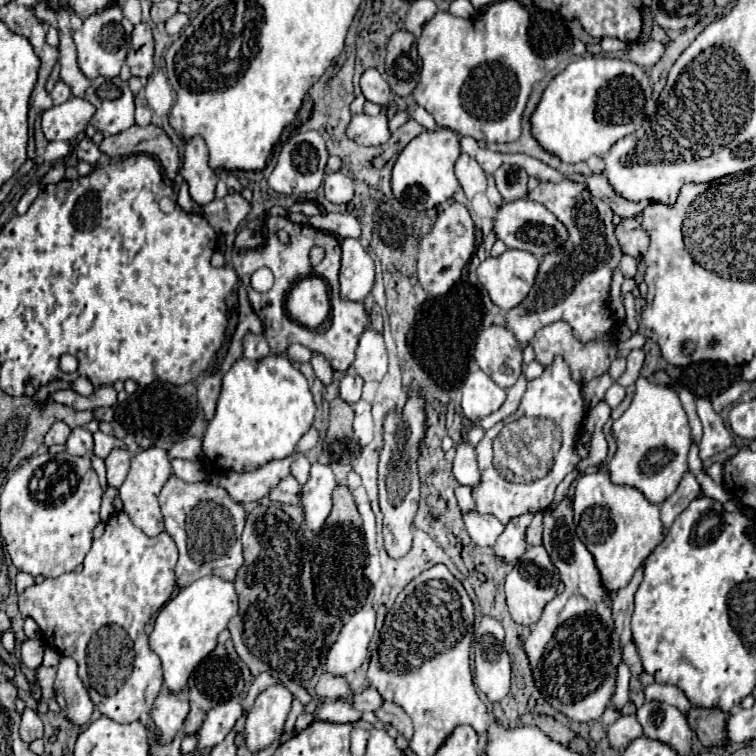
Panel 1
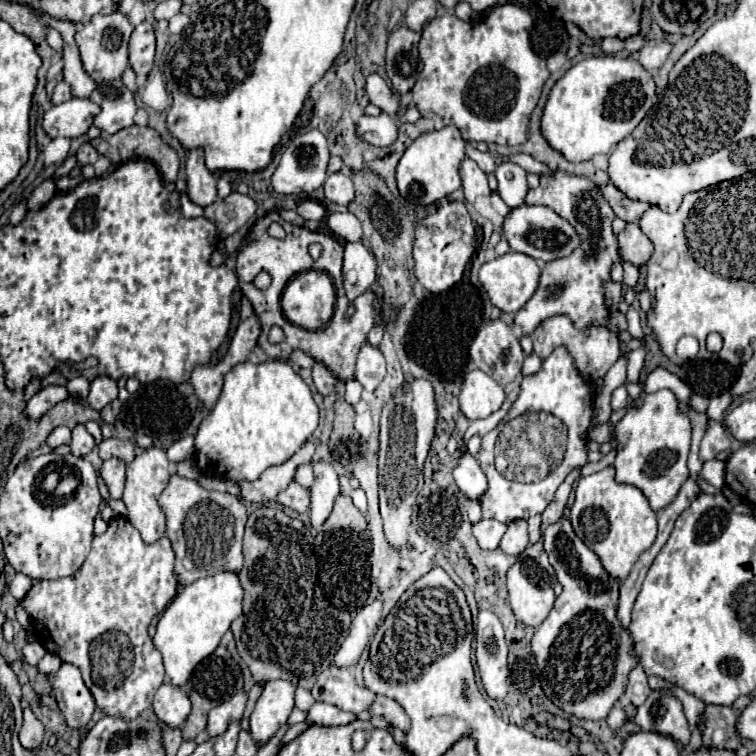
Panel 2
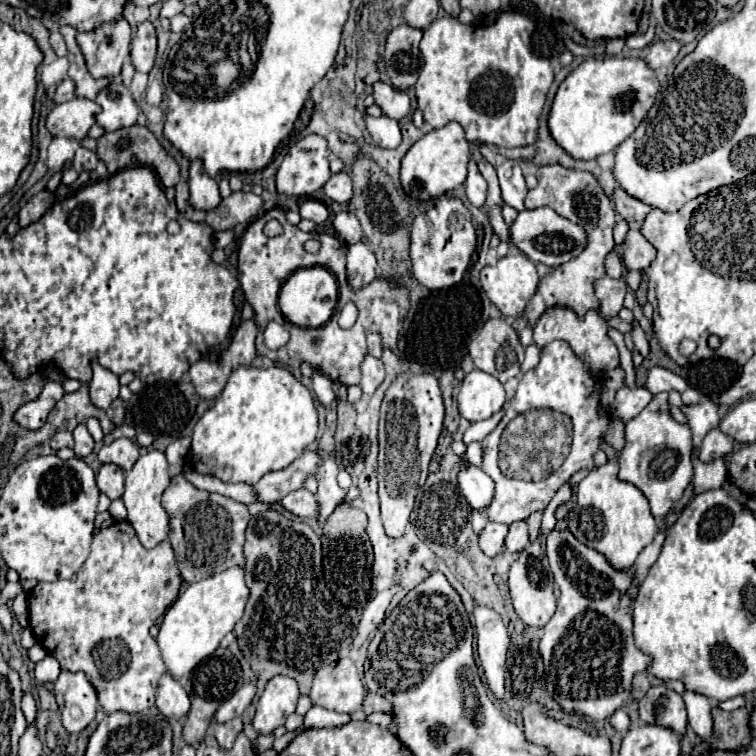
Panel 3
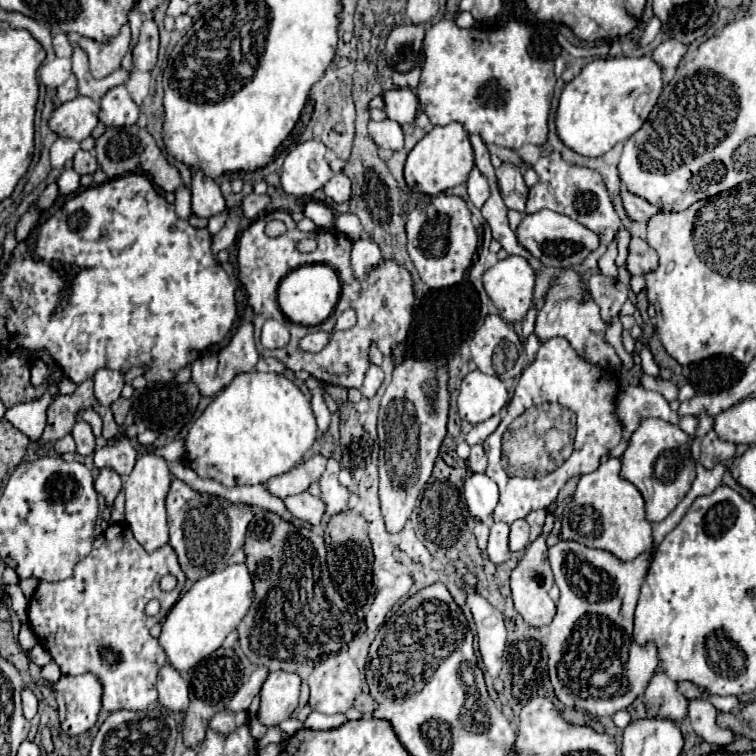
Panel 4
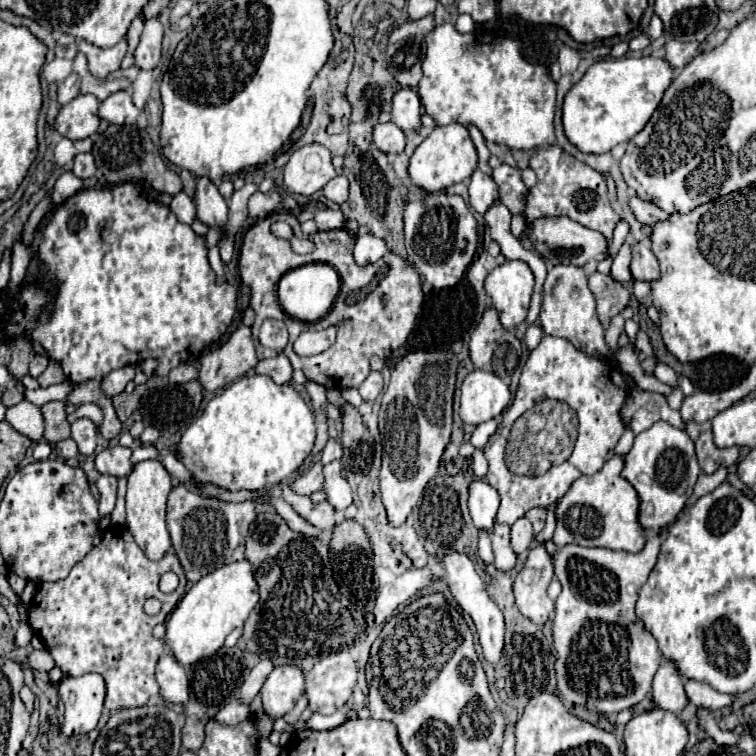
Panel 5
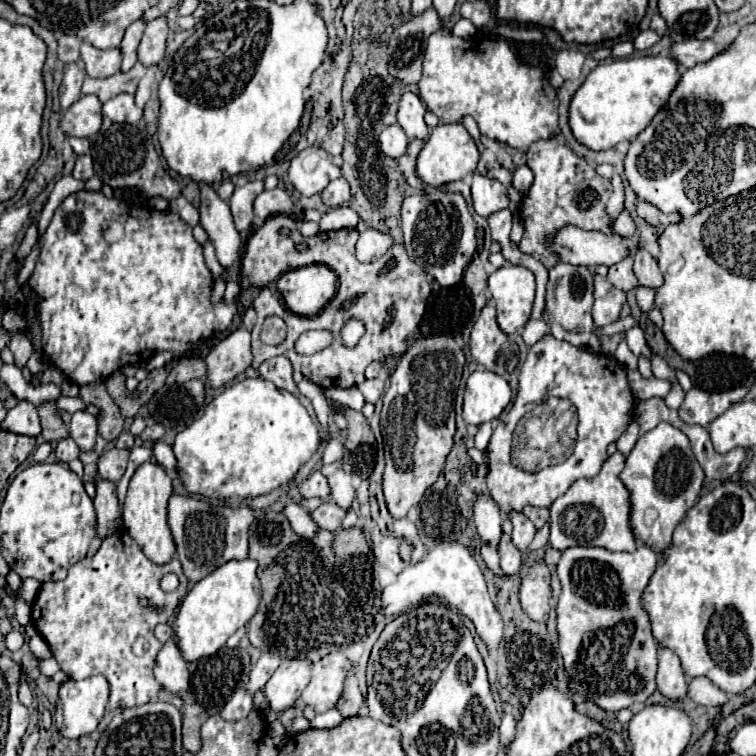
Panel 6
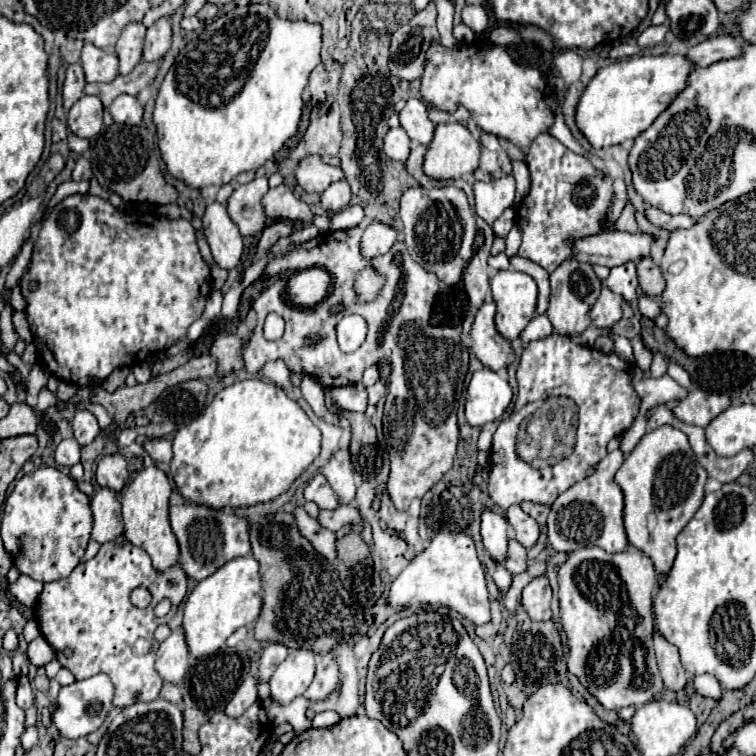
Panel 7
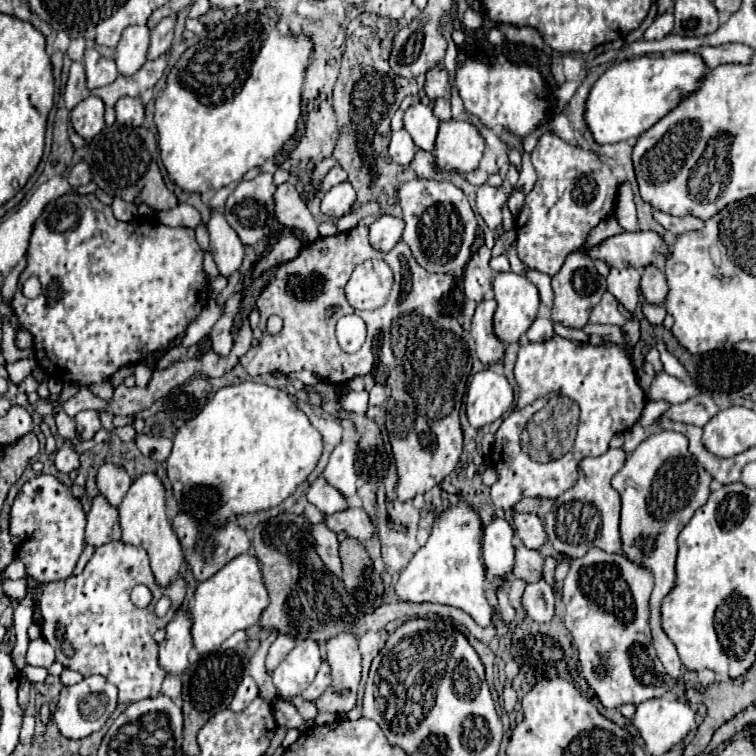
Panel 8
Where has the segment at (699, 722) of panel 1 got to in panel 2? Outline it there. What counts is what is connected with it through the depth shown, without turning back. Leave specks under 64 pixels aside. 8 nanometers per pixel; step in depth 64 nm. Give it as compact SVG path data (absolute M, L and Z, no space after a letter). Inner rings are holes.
M706 706L704 710L702 742L706 748L740 748L740 738L736 734L738 714L728 706Z

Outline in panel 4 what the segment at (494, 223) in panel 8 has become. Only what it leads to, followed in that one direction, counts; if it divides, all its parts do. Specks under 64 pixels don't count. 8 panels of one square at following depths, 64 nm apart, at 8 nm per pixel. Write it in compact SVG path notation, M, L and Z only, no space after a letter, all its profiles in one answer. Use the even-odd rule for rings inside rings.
M474 166L470 176L468 176L468 198L476 208L482 208L484 202L488 200L488 180L480 174L480 170Z

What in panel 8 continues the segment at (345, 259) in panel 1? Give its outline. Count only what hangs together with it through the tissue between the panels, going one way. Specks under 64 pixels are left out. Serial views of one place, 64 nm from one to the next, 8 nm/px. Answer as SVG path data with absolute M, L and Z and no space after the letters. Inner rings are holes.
M380 216L368 226L368 242L378 252L390 252L402 238L404 220L396 216Z

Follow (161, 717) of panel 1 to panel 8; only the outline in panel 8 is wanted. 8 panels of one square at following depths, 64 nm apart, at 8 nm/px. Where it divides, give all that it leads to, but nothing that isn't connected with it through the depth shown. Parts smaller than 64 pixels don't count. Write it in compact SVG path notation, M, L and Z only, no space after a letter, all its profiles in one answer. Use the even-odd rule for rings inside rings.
M188 612L176 616L168 626L166 640L160 644L158 650L158 664L164 668L166 674L180 676L188 666L188 652L192 650L192 636L190 636L190 618Z

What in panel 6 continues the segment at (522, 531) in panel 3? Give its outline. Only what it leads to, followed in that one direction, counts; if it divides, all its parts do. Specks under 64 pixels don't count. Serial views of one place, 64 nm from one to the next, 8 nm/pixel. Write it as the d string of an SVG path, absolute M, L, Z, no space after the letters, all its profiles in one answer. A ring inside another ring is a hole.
M514 512L510 522L512 522L512 542L514 542L514 546L520 552L526 552L530 542L532 542L532 538L534 538L534 534L536 534L534 524L520 512Z

